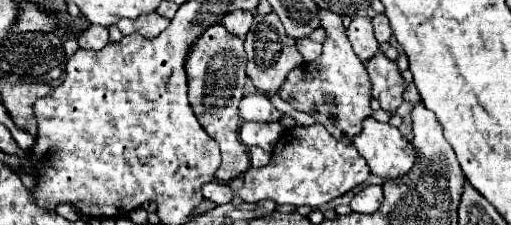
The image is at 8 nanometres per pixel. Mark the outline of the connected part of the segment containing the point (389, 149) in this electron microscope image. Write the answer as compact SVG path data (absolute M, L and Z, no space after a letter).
M367 117L363 121L363 129L361 133L357 133L357 137L353 137L353 145L357 147L357 151L365 157L371 173L383 177L383 179L391 179L391 177L401 177L405 175L413 163L415 163L415 151L409 145L409 141L401 139L401 133L397 127L389 125L389 123L379 123L373 117Z

